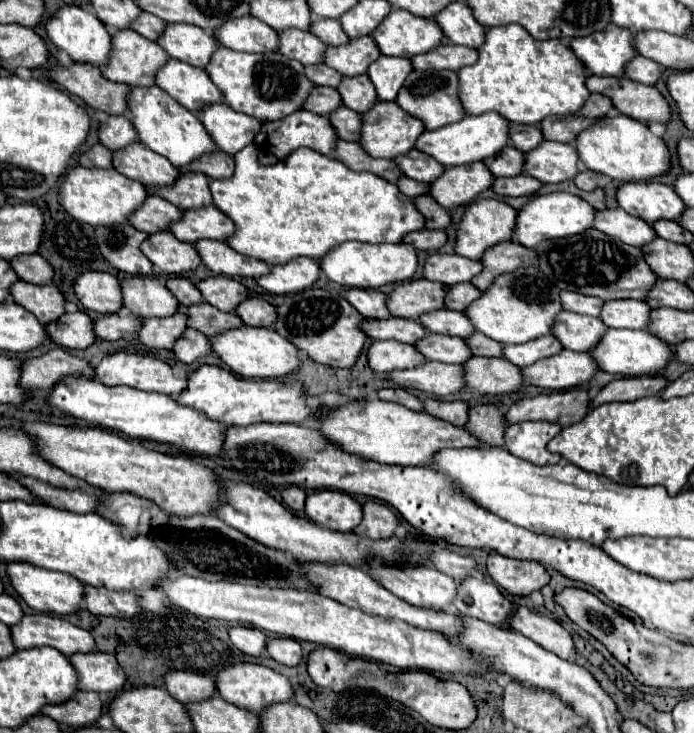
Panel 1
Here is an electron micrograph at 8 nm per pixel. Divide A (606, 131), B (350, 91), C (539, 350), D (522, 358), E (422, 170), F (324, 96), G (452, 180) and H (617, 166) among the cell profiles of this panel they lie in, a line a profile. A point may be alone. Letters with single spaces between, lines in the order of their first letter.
A H
B
C D
E
F
G

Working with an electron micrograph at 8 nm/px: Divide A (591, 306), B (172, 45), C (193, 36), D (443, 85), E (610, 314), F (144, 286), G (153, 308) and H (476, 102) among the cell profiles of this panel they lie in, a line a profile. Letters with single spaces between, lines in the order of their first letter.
A
B C
D
E
F G
H

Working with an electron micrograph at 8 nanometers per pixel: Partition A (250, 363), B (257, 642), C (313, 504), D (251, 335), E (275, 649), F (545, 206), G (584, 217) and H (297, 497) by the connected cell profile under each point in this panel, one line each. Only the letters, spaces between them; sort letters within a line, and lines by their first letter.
A D
B
C
E
F G
H

